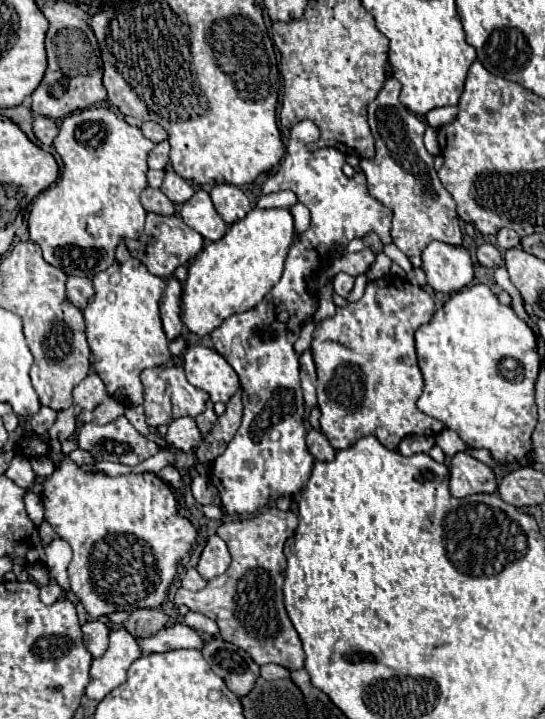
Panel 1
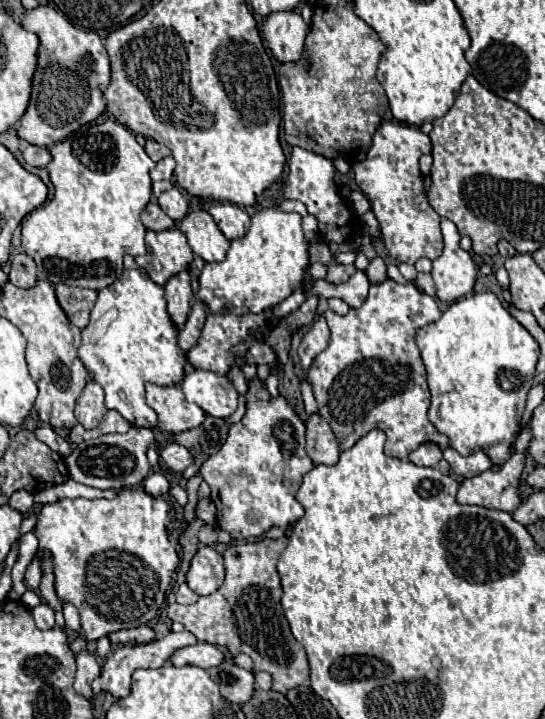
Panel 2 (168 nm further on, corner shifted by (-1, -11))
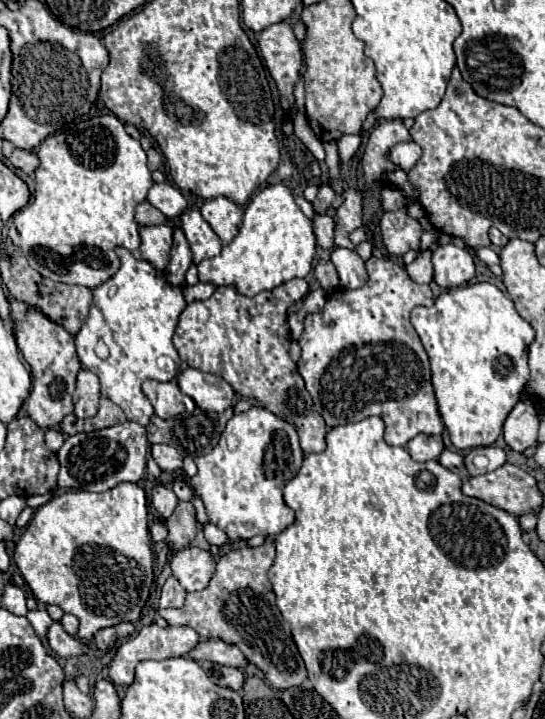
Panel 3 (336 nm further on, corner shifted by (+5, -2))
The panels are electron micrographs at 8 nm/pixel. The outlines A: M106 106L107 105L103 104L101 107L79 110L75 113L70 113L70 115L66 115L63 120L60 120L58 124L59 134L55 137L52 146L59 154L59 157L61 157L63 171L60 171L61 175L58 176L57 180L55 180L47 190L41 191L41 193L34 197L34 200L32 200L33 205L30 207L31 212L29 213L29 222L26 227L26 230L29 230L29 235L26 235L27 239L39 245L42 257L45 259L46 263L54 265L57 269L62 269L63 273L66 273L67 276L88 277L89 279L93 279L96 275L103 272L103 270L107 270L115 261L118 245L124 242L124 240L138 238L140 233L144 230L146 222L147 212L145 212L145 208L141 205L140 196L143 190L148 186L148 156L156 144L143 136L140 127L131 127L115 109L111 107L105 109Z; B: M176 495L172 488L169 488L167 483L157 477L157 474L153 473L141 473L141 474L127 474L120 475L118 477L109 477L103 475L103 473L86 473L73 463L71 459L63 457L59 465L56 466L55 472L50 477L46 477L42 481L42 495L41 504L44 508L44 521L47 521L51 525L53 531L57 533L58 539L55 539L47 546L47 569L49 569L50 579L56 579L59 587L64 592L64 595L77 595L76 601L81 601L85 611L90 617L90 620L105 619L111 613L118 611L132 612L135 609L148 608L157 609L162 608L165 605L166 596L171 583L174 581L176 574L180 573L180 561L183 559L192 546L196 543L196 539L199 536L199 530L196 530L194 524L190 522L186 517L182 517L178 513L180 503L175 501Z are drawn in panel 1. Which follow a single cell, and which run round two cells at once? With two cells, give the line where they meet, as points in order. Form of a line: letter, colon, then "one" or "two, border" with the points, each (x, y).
A: one
B: two, border (58, 538), (62, 538), (71, 549), (71, 558), (67, 566), (71, 594)

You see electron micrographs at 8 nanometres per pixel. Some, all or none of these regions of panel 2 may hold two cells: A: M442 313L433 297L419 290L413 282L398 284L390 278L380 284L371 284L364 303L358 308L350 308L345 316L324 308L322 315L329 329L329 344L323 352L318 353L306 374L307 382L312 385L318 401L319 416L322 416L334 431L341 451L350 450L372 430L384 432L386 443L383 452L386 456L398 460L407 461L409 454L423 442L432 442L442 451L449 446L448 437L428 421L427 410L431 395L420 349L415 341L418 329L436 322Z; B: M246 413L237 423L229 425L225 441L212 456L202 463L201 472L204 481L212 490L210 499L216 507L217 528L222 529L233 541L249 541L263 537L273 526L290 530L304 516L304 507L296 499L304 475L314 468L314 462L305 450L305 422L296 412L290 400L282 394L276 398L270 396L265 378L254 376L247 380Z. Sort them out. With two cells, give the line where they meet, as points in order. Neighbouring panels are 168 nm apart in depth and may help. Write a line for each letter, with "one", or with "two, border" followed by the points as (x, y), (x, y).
A: one
B: one

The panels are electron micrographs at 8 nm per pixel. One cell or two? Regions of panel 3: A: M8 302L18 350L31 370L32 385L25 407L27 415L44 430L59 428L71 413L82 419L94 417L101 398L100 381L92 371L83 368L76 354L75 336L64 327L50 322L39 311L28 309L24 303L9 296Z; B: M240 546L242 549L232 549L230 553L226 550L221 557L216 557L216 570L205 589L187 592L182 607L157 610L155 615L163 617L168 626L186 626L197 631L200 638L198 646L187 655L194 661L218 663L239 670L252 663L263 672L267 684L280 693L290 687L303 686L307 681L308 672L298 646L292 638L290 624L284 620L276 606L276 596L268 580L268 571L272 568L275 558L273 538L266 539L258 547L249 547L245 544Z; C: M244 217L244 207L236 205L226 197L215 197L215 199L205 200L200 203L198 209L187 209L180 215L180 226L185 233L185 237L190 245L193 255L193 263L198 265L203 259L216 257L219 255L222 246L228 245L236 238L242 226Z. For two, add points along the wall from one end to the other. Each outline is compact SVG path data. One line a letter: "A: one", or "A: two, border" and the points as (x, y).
A: two, border (82, 368), (77, 372), (75, 378), (72, 396), (73, 412)
B: two, border (200, 639), (220, 638), (235, 644), (251, 662)
C: two, border (198, 209), (203, 220), (213, 230), (223, 245)

